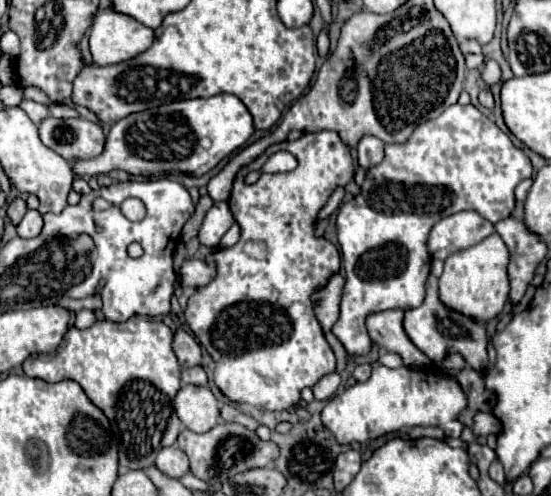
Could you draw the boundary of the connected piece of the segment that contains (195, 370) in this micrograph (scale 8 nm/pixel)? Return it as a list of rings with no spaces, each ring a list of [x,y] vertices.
[[[196,365],[196,367],[190,367],[190,369],[184,369],[182,371],[182,383],[192,383],[192,385],[206,385],[206,371],[202,369],[202,365]]]

